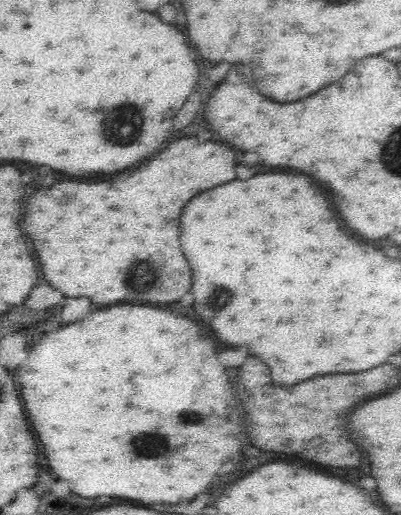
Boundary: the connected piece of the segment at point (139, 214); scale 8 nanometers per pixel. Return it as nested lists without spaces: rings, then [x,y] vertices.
[[[182,137],[172,141],[164,151],[142,161],[130,177],[122,181],[62,181],[54,187],[38,189],[26,201],[22,227],[32,239],[46,281],[66,297],[88,297],[94,305],[122,301],[170,303],[190,291],[190,267],[178,243],[178,219],[182,207],[196,193],[232,179],[236,179],[236,155],[232,149],[212,141],[200,143],[196,137]]]

